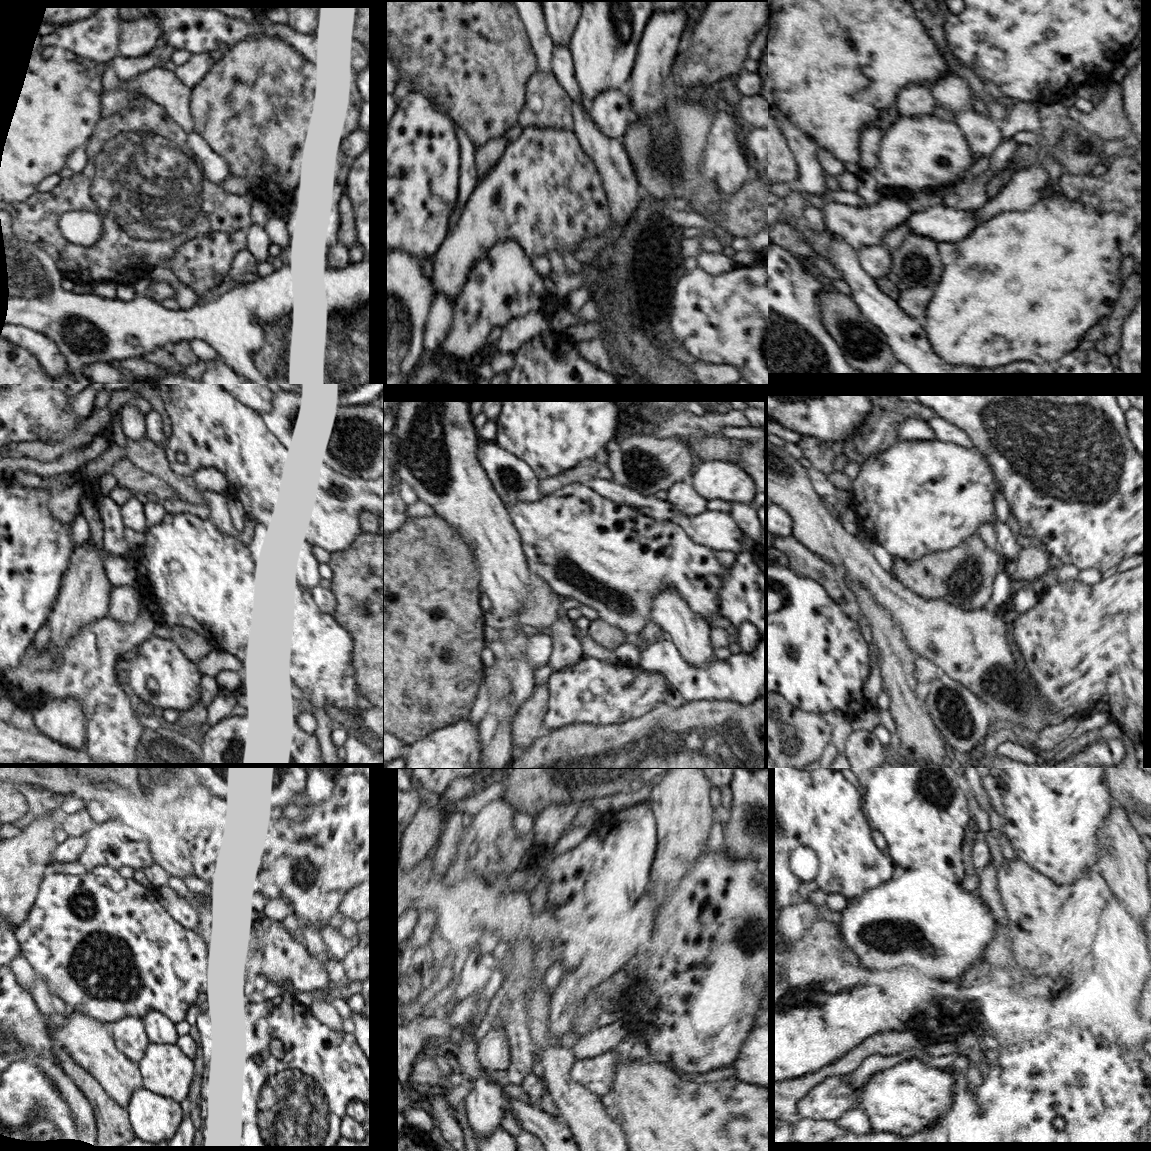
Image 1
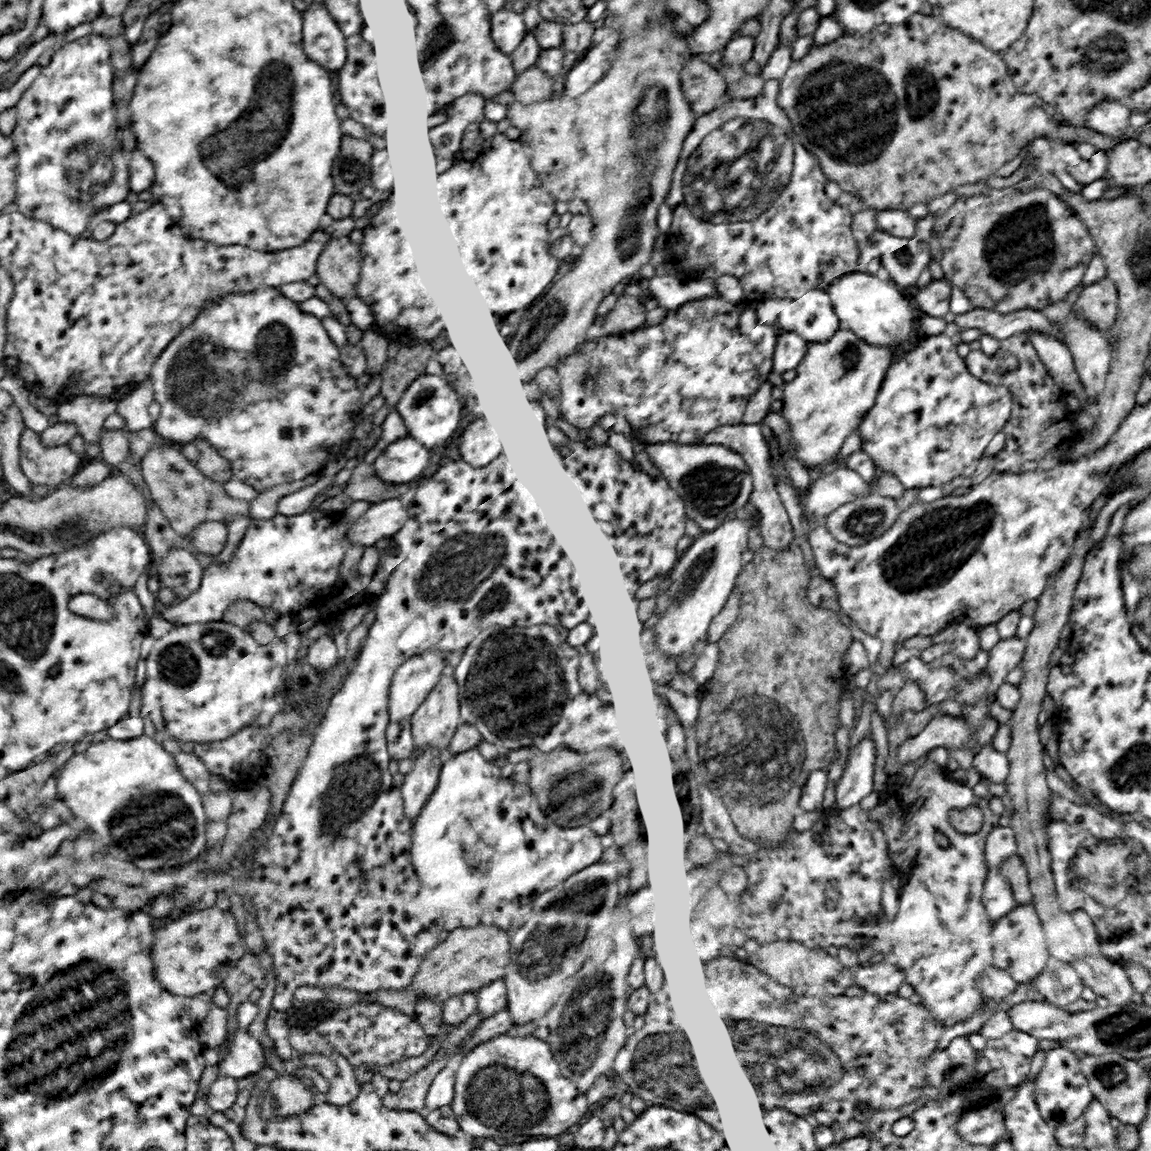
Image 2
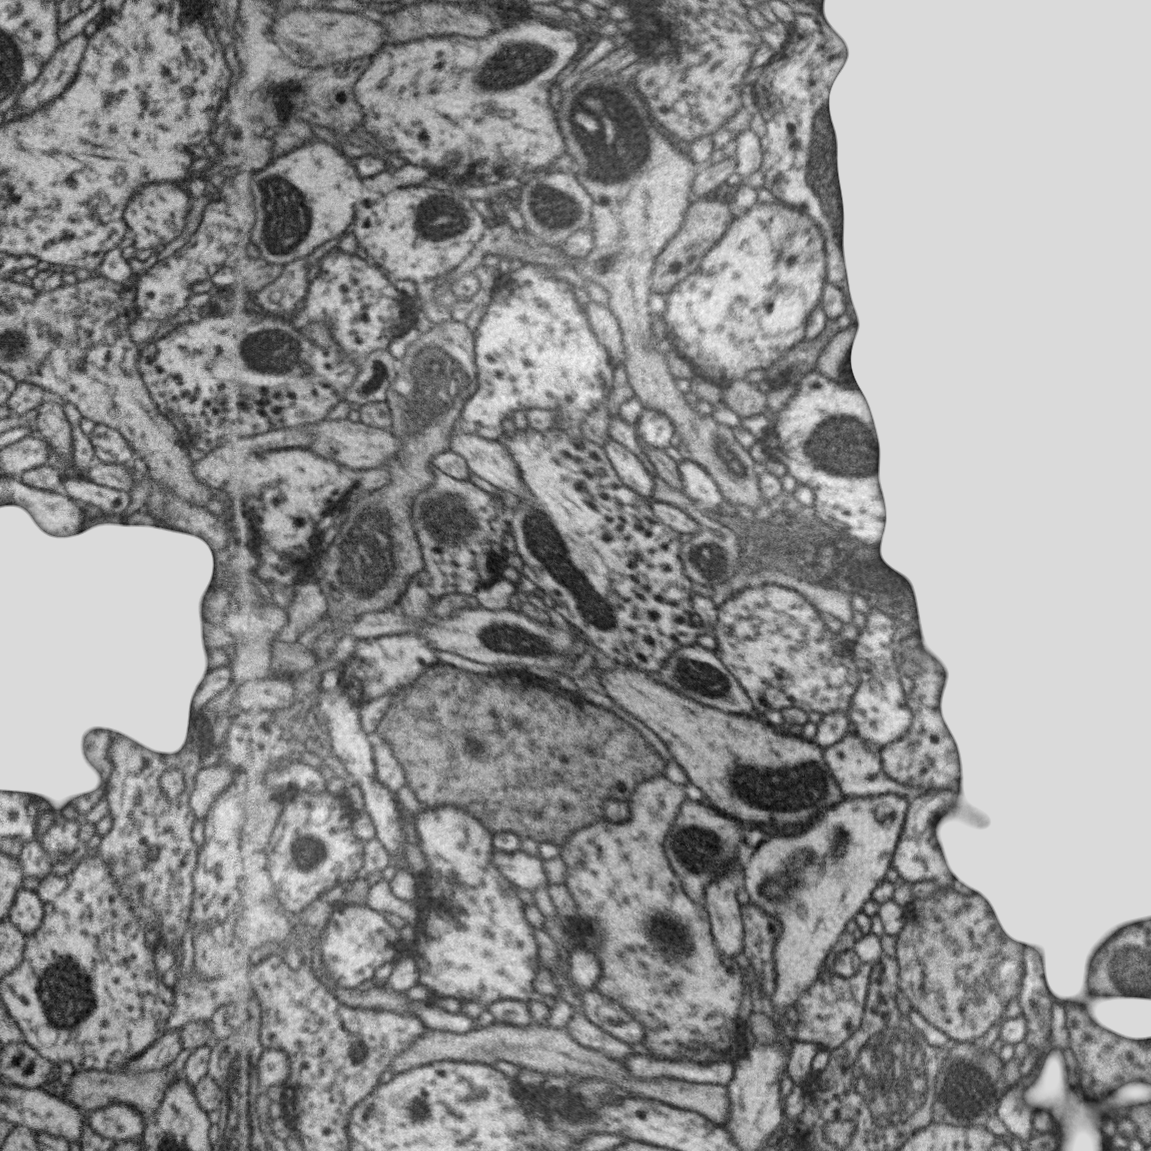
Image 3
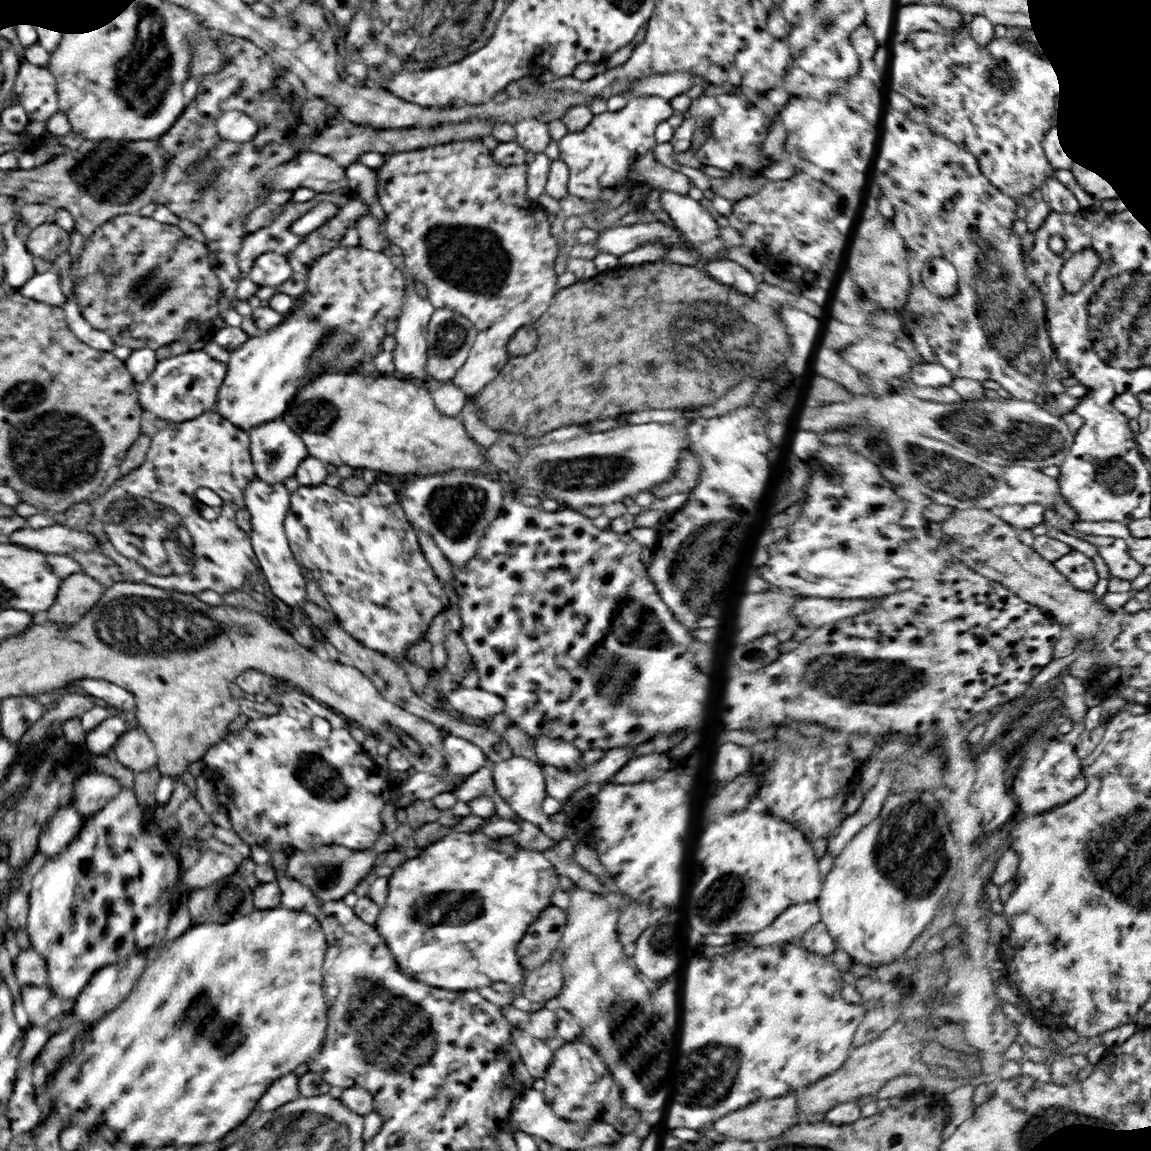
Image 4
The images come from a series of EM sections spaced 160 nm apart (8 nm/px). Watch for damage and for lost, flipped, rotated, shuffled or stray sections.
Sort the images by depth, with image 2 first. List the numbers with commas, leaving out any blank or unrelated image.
2, 4, 3, 1

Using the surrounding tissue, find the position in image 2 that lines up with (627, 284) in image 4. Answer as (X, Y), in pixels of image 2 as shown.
(831, 694)

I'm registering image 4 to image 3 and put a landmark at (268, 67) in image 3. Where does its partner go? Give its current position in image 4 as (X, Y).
(958, 997)

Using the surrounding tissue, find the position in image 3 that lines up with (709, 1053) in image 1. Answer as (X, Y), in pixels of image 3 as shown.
(159, 353)

